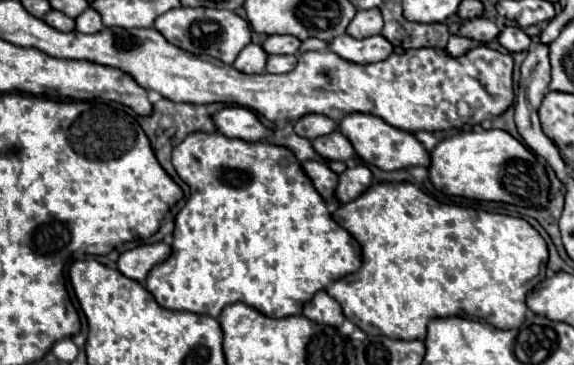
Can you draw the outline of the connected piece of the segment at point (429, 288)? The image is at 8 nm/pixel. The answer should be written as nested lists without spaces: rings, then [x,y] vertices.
[[[409,182],[373,184],[359,198],[351,200],[351,202],[347,202],[343,206],[339,206],[333,212],[333,220],[341,228],[345,228],[361,244],[363,266],[355,274],[349,274],[349,276],[345,276],[341,280],[331,282],[325,288],[325,292],[329,296],[335,296],[335,300],[339,300],[345,318],[349,318],[351,322],[355,322],[363,330],[369,330],[369,332],[377,330],[379,334],[389,336],[389,338],[401,338],[401,340],[417,340],[419,338],[419,340],[423,340],[425,338],[425,330],[427,330],[427,322],[431,318],[437,318],[437,316],[467,316],[467,318],[473,318],[473,320],[479,320],[479,322],[487,322],[487,324],[495,326],[497,330],[515,330],[515,328],[519,328],[523,324],[523,318],[525,318],[525,312],[527,312],[527,306],[525,306],[527,292],[531,288],[535,288],[535,284],[539,282],[539,278],[543,278],[541,260],[543,262],[547,260],[547,246],[545,246],[545,240],[523,218],[509,218],[509,216],[503,216],[503,214],[489,214],[489,212],[473,210],[473,208],[447,206],[447,204],[441,204],[435,198],[427,196],[415,184],[409,184]]]

